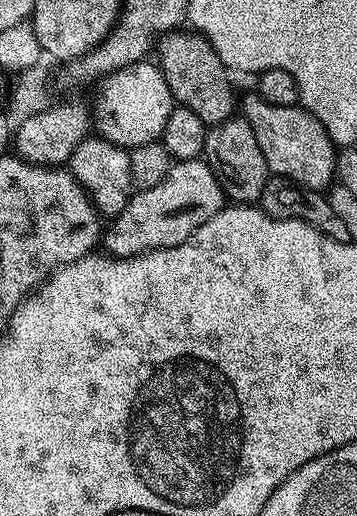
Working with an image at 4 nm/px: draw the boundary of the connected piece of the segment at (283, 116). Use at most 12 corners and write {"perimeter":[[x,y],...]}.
{"perimeter":[[249,91],[239,109],[270,174],[334,184],[337,149],[300,104]]}

